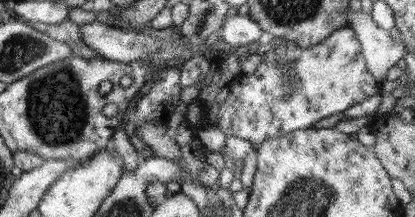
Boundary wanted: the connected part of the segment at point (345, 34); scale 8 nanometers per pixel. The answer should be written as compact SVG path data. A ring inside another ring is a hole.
M349 26L331 32L331 35L325 38L321 44L315 44L304 50L297 50L288 42L285 46L281 44L265 52L262 62L259 63L253 74L242 74L227 85L226 91L229 97L218 105L215 116L210 116L208 109L201 105L199 123L190 124L192 140L202 127L213 124L225 134L227 139L237 137L246 140L257 150L267 140L280 138L295 130L304 130L331 114L345 112L347 108L359 104L369 96L380 94L381 87L382 82L378 81L367 69L359 39L357 39L355 30ZM285 72L291 72L291 77L287 77Z

